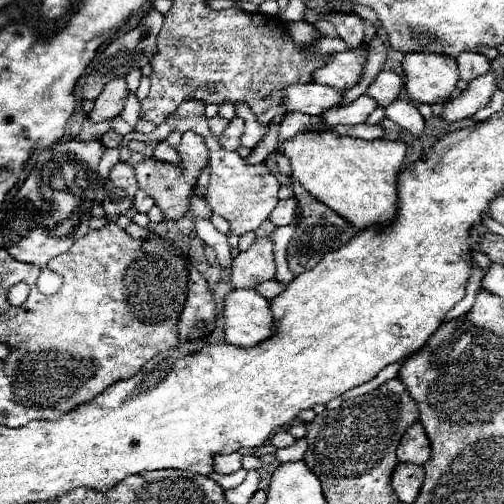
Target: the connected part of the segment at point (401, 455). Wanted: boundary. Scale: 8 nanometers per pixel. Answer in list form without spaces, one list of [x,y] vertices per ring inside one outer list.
[[[414,423],[414,427],[410,427],[400,445],[398,445],[398,459],[402,463],[414,463],[414,465],[424,465],[428,459],[432,457],[430,453],[430,441],[428,435],[424,431],[424,427],[420,423]]]

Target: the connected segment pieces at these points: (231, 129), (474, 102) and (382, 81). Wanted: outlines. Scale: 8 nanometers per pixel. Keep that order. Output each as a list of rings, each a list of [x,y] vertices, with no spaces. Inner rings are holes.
[[[232,119],[228,123],[228,127],[222,131],[220,135],[220,145],[228,151],[236,151],[240,147],[240,137],[244,133],[244,121],[242,119]]]
[[[492,71],[480,75],[478,79],[470,81],[468,89],[464,89],[458,97],[446,101],[444,111],[440,115],[442,123],[450,125],[456,121],[462,121],[466,117],[472,117],[478,109],[482,109],[484,105],[488,105],[492,93],[498,89],[498,81],[494,77]]]
[[[382,71],[370,85],[368,95],[378,103],[378,107],[386,107],[394,99],[398,99],[400,89],[402,89],[402,77],[392,71]]]

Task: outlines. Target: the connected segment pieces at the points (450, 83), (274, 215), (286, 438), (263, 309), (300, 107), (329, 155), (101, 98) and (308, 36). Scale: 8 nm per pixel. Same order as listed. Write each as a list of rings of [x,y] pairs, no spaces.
[[[408,53],[404,57],[404,65],[402,65],[404,73],[406,73],[406,93],[410,95],[410,99],[418,101],[418,103],[444,103],[452,91],[456,89],[456,83],[460,79],[458,75],[458,65],[456,59],[446,57],[446,55],[436,55],[436,53]]]
[[[294,197],[278,201],[276,209],[270,213],[270,221],[274,225],[292,225],[298,219],[298,203]]]
[[[278,431],[278,433],[274,433],[272,437],[270,437],[270,443],[274,445],[274,447],[290,447],[292,443],[294,443],[296,439],[288,433],[288,431]]]
[[[232,289],[224,301],[224,333],[230,345],[254,347],[274,335],[270,301],[254,289]]]
[[[306,83],[306,85],[292,85],[286,89],[286,109],[300,111],[306,115],[322,115],[324,111],[338,107],[344,99],[344,91],[332,89],[320,83]]]
[[[308,129],[298,133],[296,137],[282,143],[284,155],[290,159],[292,165],[292,177],[304,185],[308,193],[312,193],[316,199],[326,203],[330,209],[334,209],[338,215],[346,217],[356,229],[362,229],[366,225],[378,223],[378,227],[384,227],[394,219],[396,215],[396,179],[398,169],[402,167],[404,155],[408,145],[404,141],[390,141],[390,139],[376,139],[376,141],[364,141],[354,139],[348,135],[338,135],[332,129]]]
[[[114,79],[110,81],[104,91],[98,95],[98,99],[94,101],[94,109],[90,111],[88,119],[92,123],[100,123],[100,121],[108,121],[120,115],[120,111],[124,109],[124,101],[126,101],[126,79]]]
[[[305,21],[290,22],[287,24],[292,39],[296,42],[312,42],[315,40],[316,28]]]

